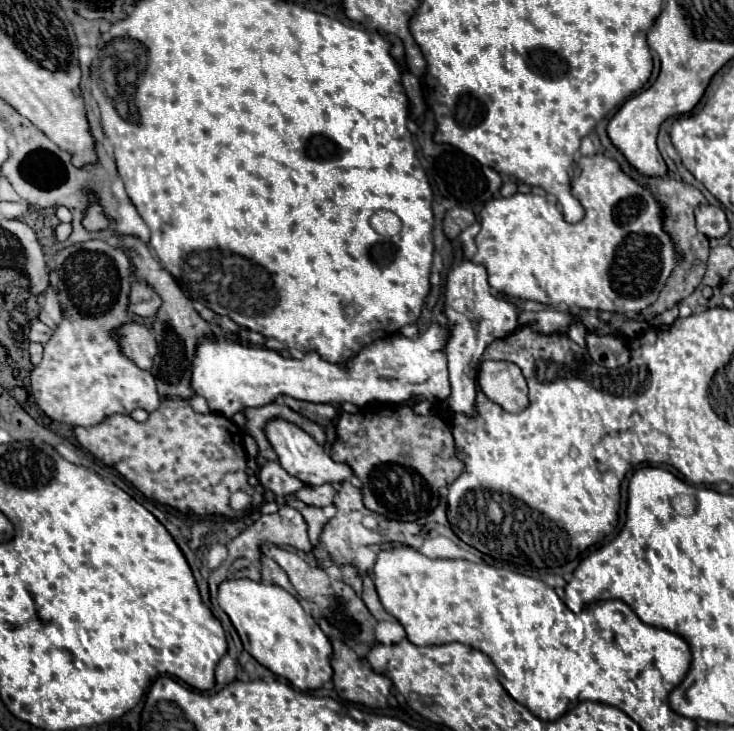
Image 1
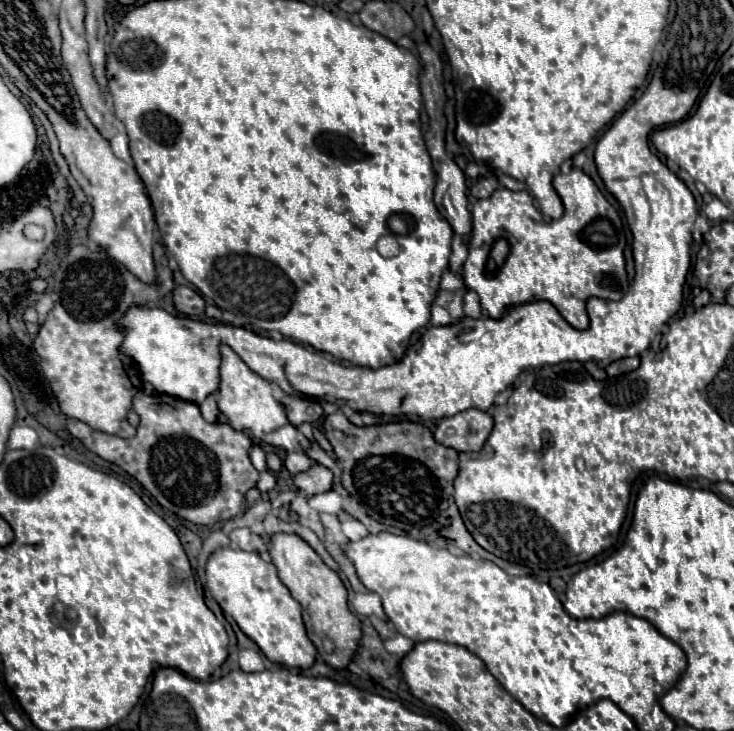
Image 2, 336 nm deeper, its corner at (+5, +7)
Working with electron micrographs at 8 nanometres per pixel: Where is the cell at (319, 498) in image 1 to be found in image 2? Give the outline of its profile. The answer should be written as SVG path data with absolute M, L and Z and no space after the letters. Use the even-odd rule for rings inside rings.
M312 464L306 472L294 474L294 486L306 494L320 494L332 488L332 472L322 464Z

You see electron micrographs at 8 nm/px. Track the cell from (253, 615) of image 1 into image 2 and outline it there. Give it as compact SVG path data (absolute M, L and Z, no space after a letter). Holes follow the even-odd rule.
M230 546L218 548L210 554L206 564L206 586L224 614L236 620L240 630L260 646L270 662L300 670L314 664L316 648L306 634L302 606L280 582L274 564L264 562L256 552L234 550Z

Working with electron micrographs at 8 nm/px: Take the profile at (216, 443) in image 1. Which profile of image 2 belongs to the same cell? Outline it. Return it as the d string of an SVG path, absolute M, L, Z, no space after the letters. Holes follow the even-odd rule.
M138 392L132 400L132 410L140 416L136 436L132 438L118 438L112 434L98 432L74 418L68 418L66 426L70 434L78 438L90 452L98 454L100 458L120 466L124 472L134 476L158 500L160 506L164 506L166 510L174 512L184 520L190 520L194 524L216 524L222 520L230 520L244 510L244 494L258 482L258 470L252 466L248 456L250 448L254 446L254 440L248 434L236 432L228 424L210 424L202 418L198 404L168 394L162 394L160 400L156 394L148 396L144 392Z

